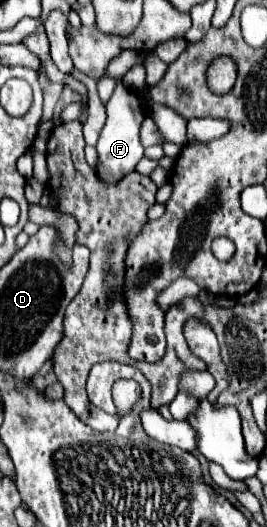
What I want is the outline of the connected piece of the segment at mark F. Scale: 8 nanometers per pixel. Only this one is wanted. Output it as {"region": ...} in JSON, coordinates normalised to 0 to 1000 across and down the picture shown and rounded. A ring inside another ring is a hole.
{"region":[[[434,154],[434,169],[397,195],[397,214],[404,214],[404,226],[360,275],[360,287],[367,287],[360,336],[382,347],[419,351],[419,347],[442,347],[472,328],[494,328],[517,306],[539,298],[539,279],[524,271],[524,241],[532,241],[532,230],[554,222],[554,207],[539,188],[524,188],[509,176],[464,165],[457,154]]]}

